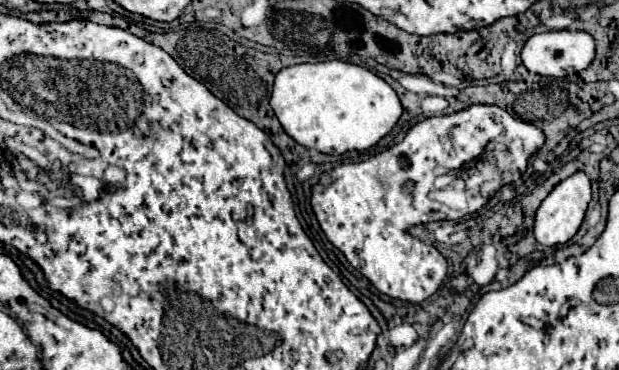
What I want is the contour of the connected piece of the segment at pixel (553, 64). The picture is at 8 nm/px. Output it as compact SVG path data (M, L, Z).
M581 30L541 32L541 34L533 34L531 38L527 38L527 42L521 50L521 58L529 72L543 74L543 76L567 76L569 68L573 68L573 72L579 72L593 62L595 40L591 34L581 32Z

